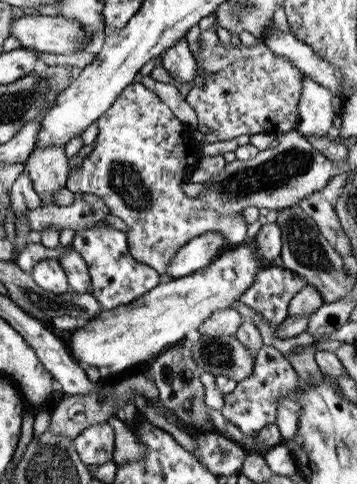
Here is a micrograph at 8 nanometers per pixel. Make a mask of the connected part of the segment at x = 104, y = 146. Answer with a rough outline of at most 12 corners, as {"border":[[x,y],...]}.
{"border":[[138,80],[97,122],[67,178],[128,225],[162,280],[208,231],[245,243],[240,215],[182,191],[201,157]]}

